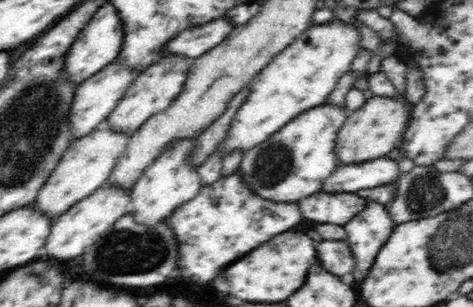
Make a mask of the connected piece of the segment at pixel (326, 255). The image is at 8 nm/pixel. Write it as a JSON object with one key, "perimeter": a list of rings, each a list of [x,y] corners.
{"perimeter":[[[344,239],[340,240],[324,240],[318,244],[318,256],[322,260],[322,266],[328,272],[342,276],[354,270],[354,256],[348,248],[348,242]]]}

